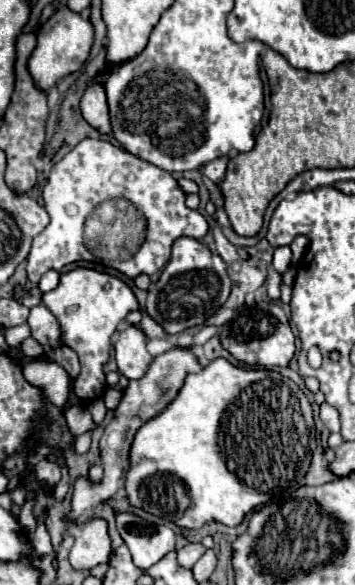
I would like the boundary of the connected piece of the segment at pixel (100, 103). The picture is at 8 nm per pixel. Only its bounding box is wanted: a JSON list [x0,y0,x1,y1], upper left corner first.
[80,84,112,134]

